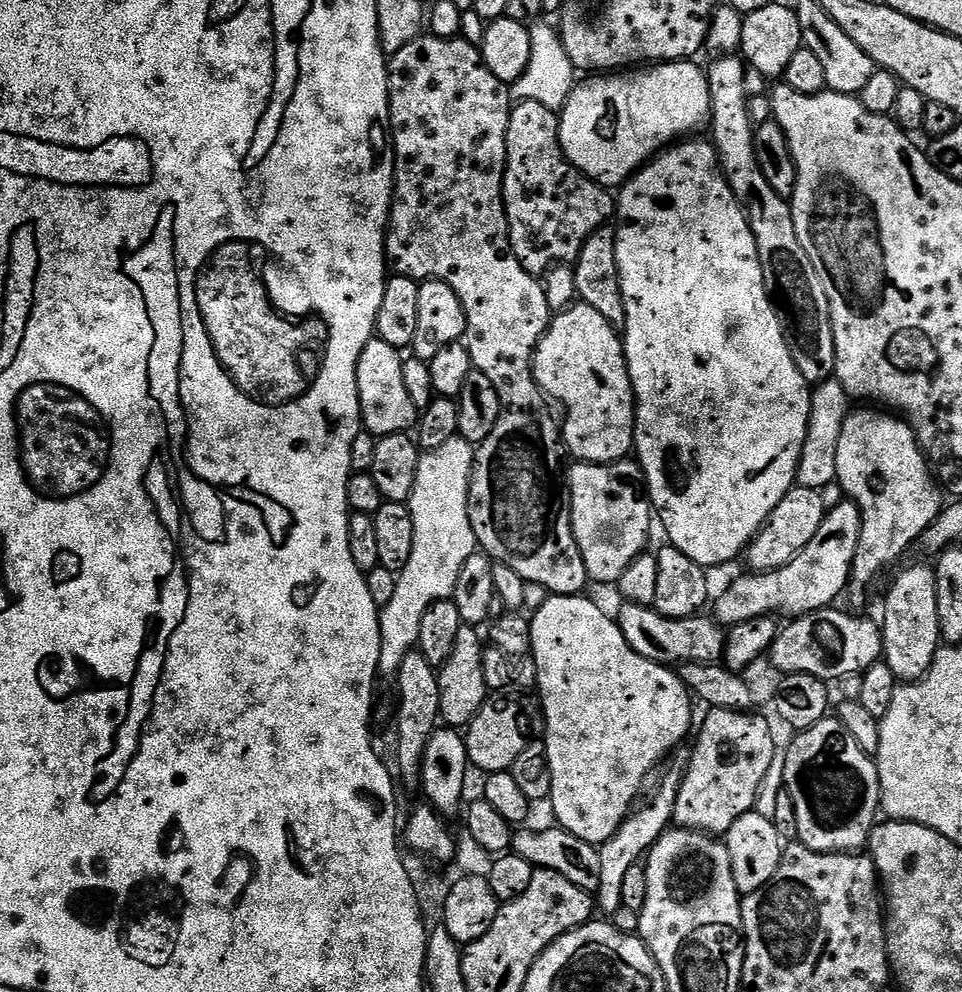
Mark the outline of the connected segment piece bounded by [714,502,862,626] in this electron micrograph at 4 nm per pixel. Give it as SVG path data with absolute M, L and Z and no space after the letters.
M841 502L827 509L818 534L810 538L810 546L803 548L792 561L778 570L738 577L717 598L715 619L721 625L731 626L763 616L795 618L833 607L837 603L836 599L843 594L844 587L849 587L854 554L858 550L861 534L862 522L856 504Z

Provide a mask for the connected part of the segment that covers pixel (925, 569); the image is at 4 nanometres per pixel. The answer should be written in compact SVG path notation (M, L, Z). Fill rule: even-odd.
M931 563L912 564L896 576L888 597L884 600L884 633L883 663L894 670L898 682L912 680L919 682L930 670L936 653L942 647L940 627L938 626L938 586L936 570Z

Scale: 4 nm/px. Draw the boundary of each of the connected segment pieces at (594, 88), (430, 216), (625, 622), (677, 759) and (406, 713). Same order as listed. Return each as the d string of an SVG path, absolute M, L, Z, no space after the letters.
M688 60L657 62L639 70L619 74L596 74L584 78L572 89L560 118L560 145L571 164L585 176L609 190L619 189L630 176L639 172L649 160L675 145L678 138L688 138L710 120L710 86L703 67Z
M422 34L414 42L410 42L410 46L402 46L402 50L398 50L388 60L388 123L390 125L390 143L392 145L392 155L394 157L394 179L392 182L392 208L388 212L388 235L384 238L384 254L386 263L393 273L397 276L405 276L417 282L426 280L441 280L446 282L446 286L450 286L450 290L454 290L454 294L458 294L458 298L462 302L462 310L466 310L466 330L464 331L464 339L462 341L465 348L468 349L470 358L472 359L473 369L482 374L486 374L486 378L490 378L490 382L494 382L494 386L500 395L500 417L494 426L494 430L490 430L490 438L486 438L476 448L476 461L472 464L472 481L470 482L470 490L468 491L468 513L470 514L470 526L476 535L477 545L482 549L485 556L489 560L510 566L510 570L515 570L518 574L522 574L522 578L530 583L538 583L544 586L545 590L553 596L578 596L585 591L584 587L590 584L588 579L588 571L586 570L586 562L582 562L582 550L578 550L578 542L574 538L574 530L572 529L572 506L570 497L566 491L566 463L560 457L562 453L562 424L559 419L552 417L552 412L548 409L550 405L549 397L540 389L540 384L536 380L536 376L532 373L532 360L536 357L536 347L541 338L544 337L544 331L554 315L550 310L550 306L546 302L546 294L544 293L543 283L537 277L530 275L522 266L522 262L518 262L518 258L512 249L510 242L510 234L508 233L508 219L506 218L506 210L504 209L504 168L508 165L508 123L510 122L510 114L514 107L514 101L509 85L503 84L498 78L494 78L494 74L490 74L490 70L485 66L484 60L480 57L479 47L470 42L466 42L462 38L455 40L447 40L446 38L438 38L431 34Z
M646 604L623 605L618 623L626 642L638 654L665 666L685 664L715 664L723 657L725 629L715 619L697 614L690 618L675 620L658 614L655 607Z
M687 747L677 748L663 769L664 777L661 778L656 792L650 793L648 797L645 795L628 813L620 829L606 843L599 845L602 874L598 877L598 890L594 893L594 904L599 911L601 908L605 912L605 917L611 918L619 908L624 907L622 885L626 879L626 873L630 871L630 866L641 863L651 852L652 847L659 842L661 836L669 831L673 823L674 802L678 798L680 783L684 781L684 771L687 770L691 757L691 751Z
M413 650L406 654L406 658L402 658L402 666L396 671L394 683L400 687L400 697L396 700L396 764L400 767L399 779L402 784L404 779L406 787L416 790L420 788L420 771L422 758L426 754L426 742L430 742L441 723L438 669L430 666L430 662L426 662L419 650Z

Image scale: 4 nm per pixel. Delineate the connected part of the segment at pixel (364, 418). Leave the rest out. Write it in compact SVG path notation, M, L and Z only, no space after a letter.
M375 338L365 346L358 358L358 398L362 428L377 438L399 432L407 433L417 423L418 409L414 402L410 402L406 381L402 379L404 361L401 349Z

